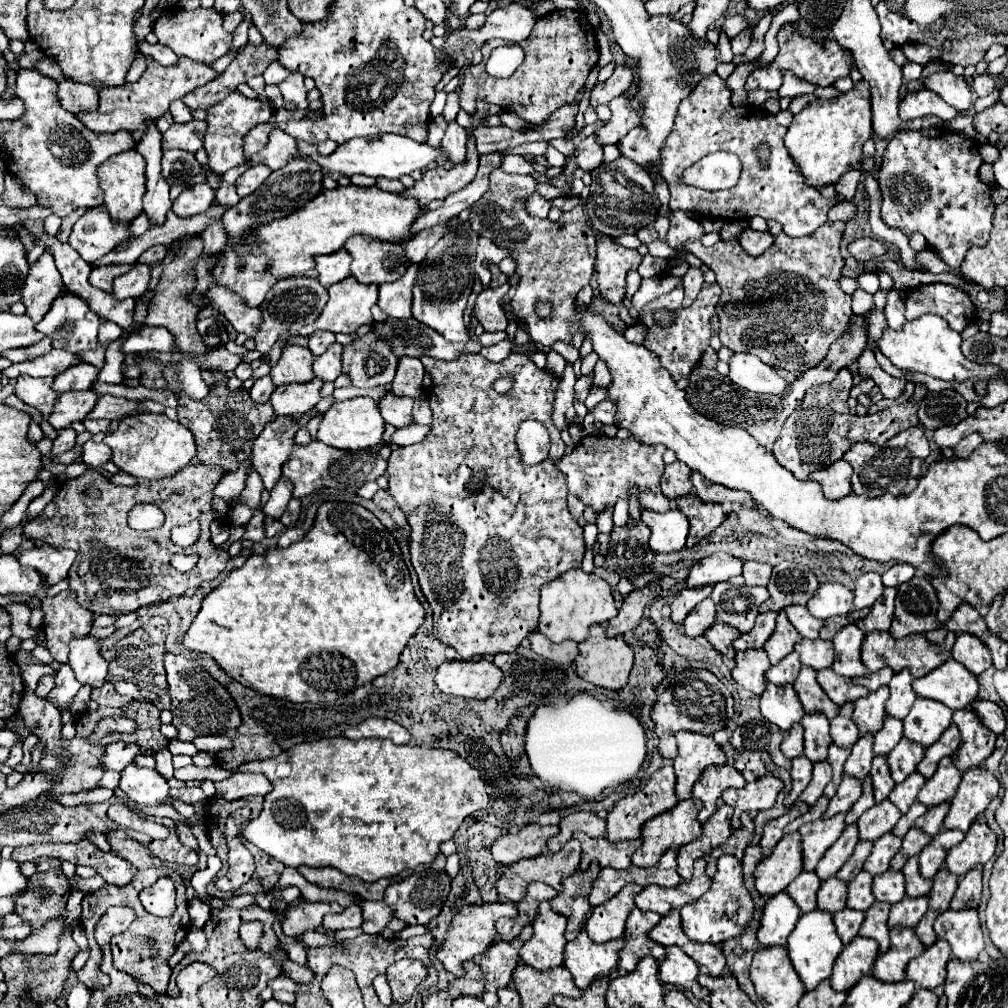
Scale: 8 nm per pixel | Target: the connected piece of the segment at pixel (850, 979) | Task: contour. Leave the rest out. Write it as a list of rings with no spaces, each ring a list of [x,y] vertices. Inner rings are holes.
[[[855,936],[855,940],[851,940],[851,944],[843,948],[843,952],[839,954],[839,960],[835,960],[831,986],[835,990],[851,990],[861,976],[871,972],[877,954],[879,954],[879,948],[875,940]]]

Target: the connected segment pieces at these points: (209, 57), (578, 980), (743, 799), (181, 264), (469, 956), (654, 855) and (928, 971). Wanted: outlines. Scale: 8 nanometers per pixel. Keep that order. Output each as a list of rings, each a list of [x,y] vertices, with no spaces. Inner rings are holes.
[[[171,8],[171,12],[163,12],[161,18],[155,22],[155,34],[161,44],[169,46],[177,56],[187,56],[195,62],[213,64],[217,58],[227,54],[231,50],[233,36],[231,32],[223,30],[221,26],[223,16],[215,8],[197,8],[197,10],[183,10],[183,8]]]
[[[581,930],[573,942],[567,942],[565,966],[573,974],[577,988],[587,990],[587,986],[591,986],[591,980],[595,980],[599,974],[611,974],[617,970],[619,950],[623,944],[623,940],[595,944],[585,930]]]
[[[763,776],[751,784],[745,784],[739,790],[735,788],[725,790],[721,800],[735,810],[731,818],[733,828],[739,828],[741,812],[759,812],[759,810],[771,808],[781,790],[783,790],[783,782],[773,776]]]
[[[193,236],[177,254],[175,262],[171,262],[163,276],[161,276],[161,282],[157,284],[155,288],[155,296],[153,296],[153,302],[149,306],[149,314],[145,318],[145,324],[147,326],[165,326],[173,336],[175,336],[175,342],[177,342],[177,348],[181,352],[195,352],[195,354],[203,354],[207,352],[197,328],[195,328],[195,316],[199,312],[199,300],[193,300],[193,302],[187,302],[185,296],[187,292],[195,286],[195,276],[193,276],[193,266],[195,266],[195,260],[201,256],[203,252],[203,240],[199,236]]]
[[[481,904],[481,906],[463,906],[451,922],[451,928],[441,944],[441,948],[437,950],[437,958],[443,962],[445,970],[451,972],[453,976],[463,976],[463,962],[473,960],[475,956],[481,956],[483,952],[487,952],[487,948],[493,944],[497,930],[495,930],[495,920],[501,914],[499,910],[501,904]],[[497,906],[497,914],[493,912],[493,908]]]
[[[683,800],[683,802],[677,802],[675,808],[651,818],[651,822],[647,822],[641,830],[641,848],[633,854],[633,864],[635,866],[641,866],[641,868],[649,868],[649,866],[655,866],[659,862],[659,858],[665,854],[665,850],[673,848],[677,850],[679,846],[685,846],[687,842],[693,842],[695,838],[701,836],[701,822],[697,820],[697,814],[701,810],[703,802],[701,800]]]
[[[935,940],[925,948],[921,956],[911,960],[907,966],[907,980],[915,982],[917,988],[937,988],[945,980],[945,966],[951,960],[951,946],[945,940]]]

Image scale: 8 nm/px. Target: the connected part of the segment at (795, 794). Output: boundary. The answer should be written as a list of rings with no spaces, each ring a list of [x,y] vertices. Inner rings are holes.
[[[797,756],[791,760],[793,788],[791,788],[789,796],[785,798],[785,806],[793,806],[795,800],[799,798],[799,794],[807,788],[807,784],[811,782],[811,770],[813,770],[813,764],[811,764],[811,760],[807,760],[807,756]]]

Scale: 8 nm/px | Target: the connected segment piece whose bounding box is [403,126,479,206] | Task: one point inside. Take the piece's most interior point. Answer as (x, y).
(436, 184)

